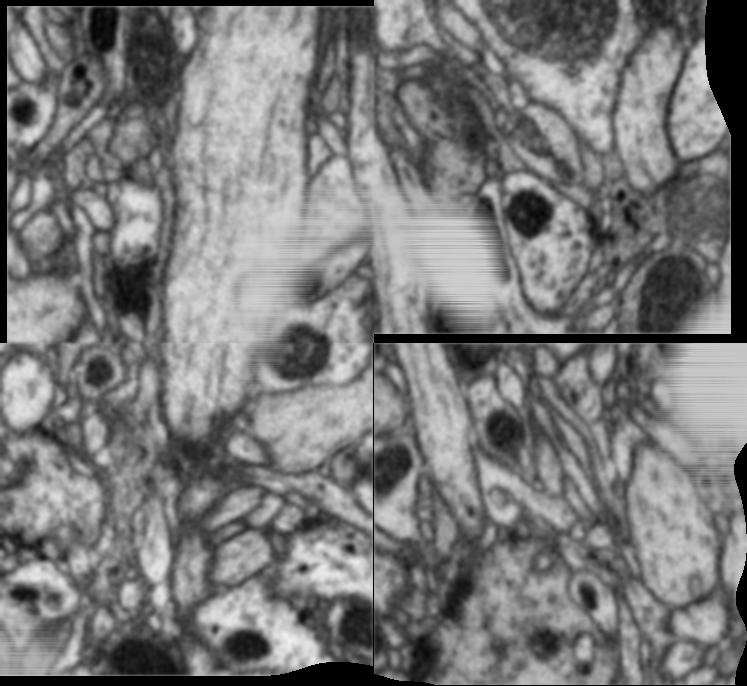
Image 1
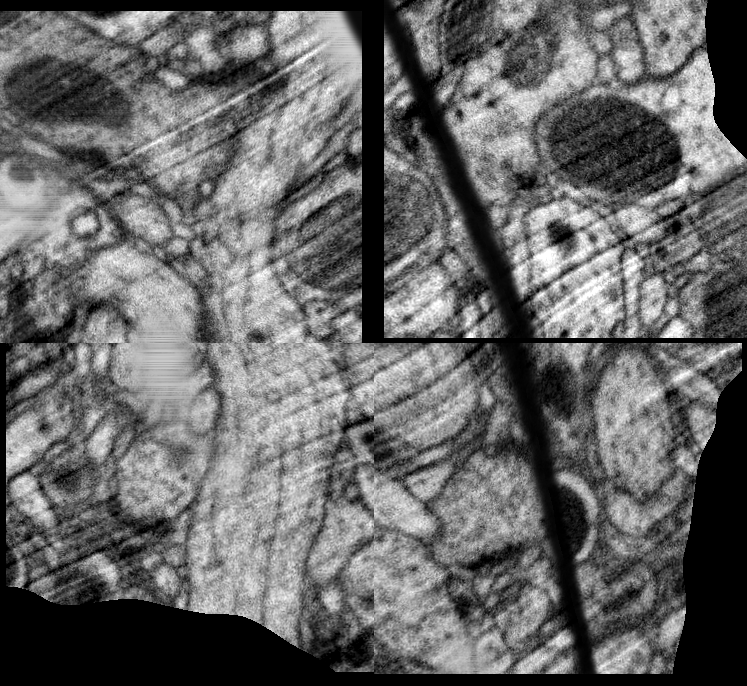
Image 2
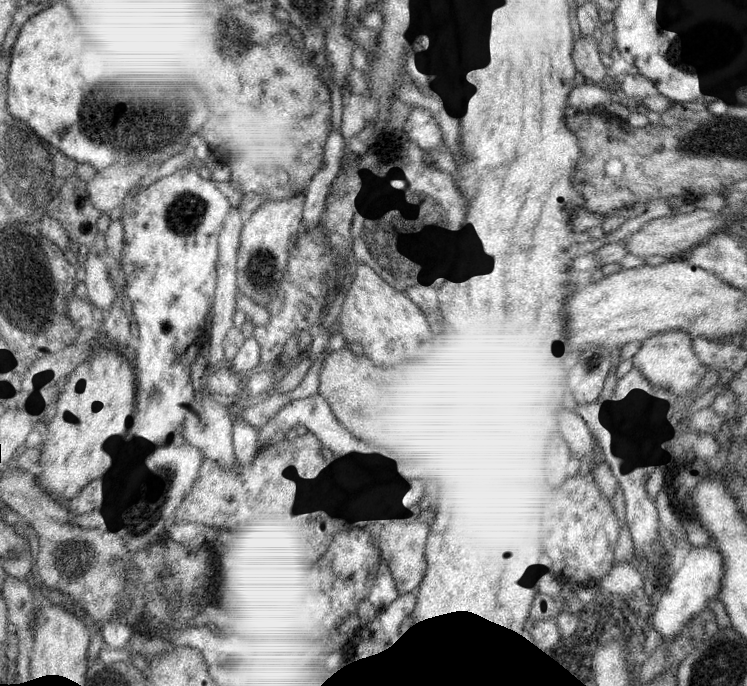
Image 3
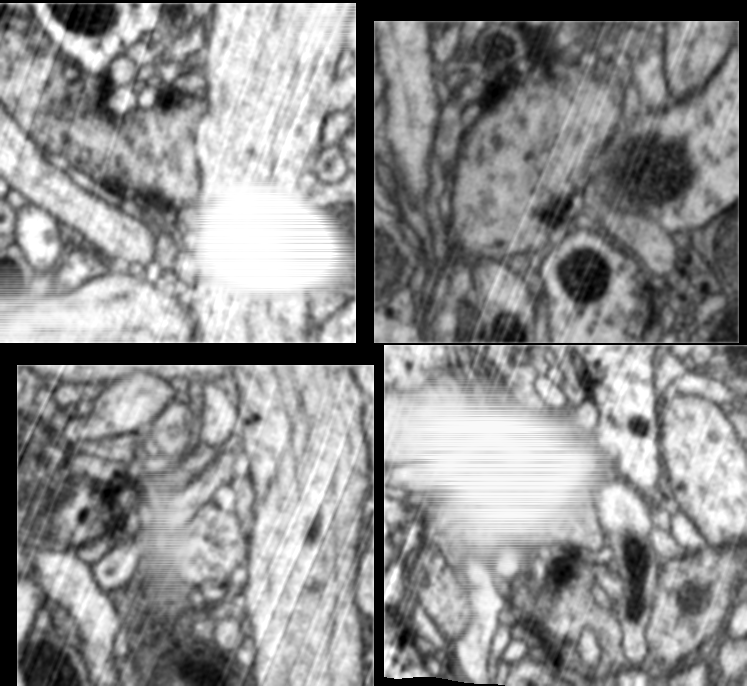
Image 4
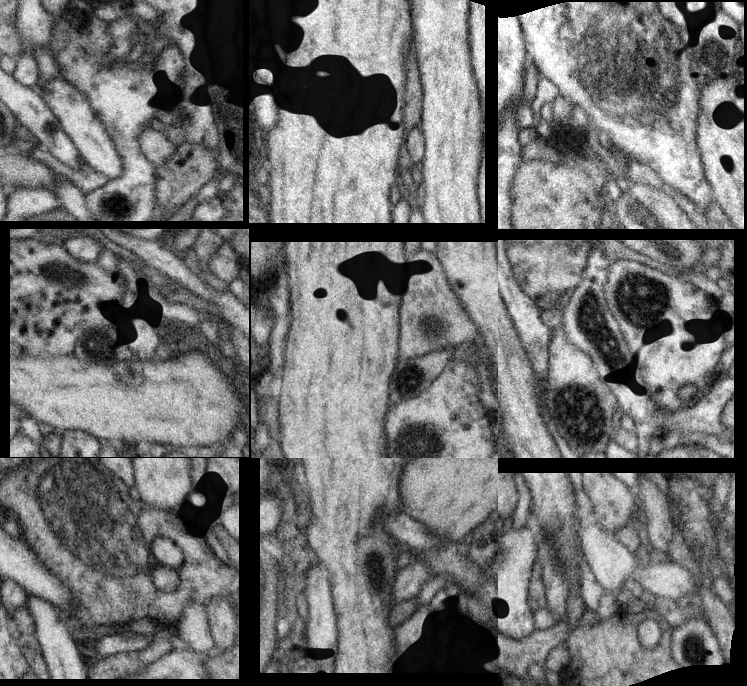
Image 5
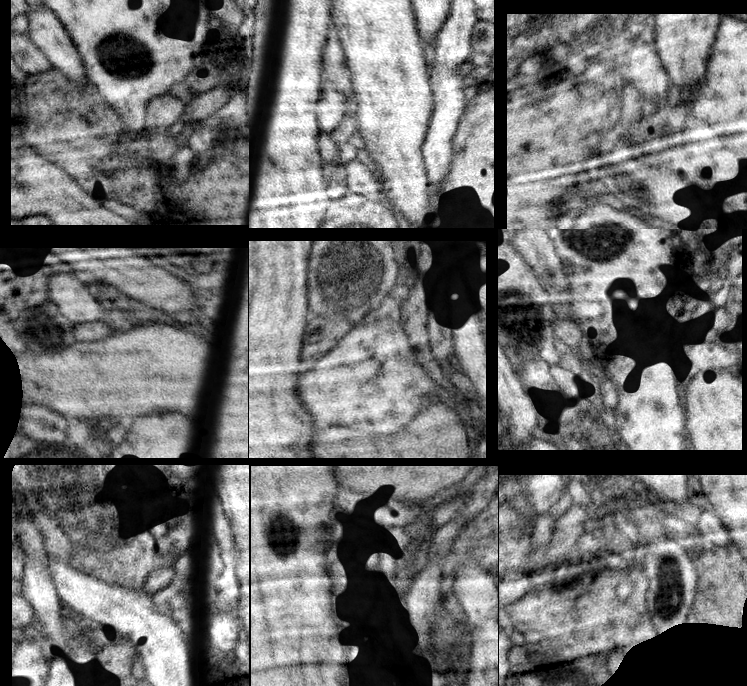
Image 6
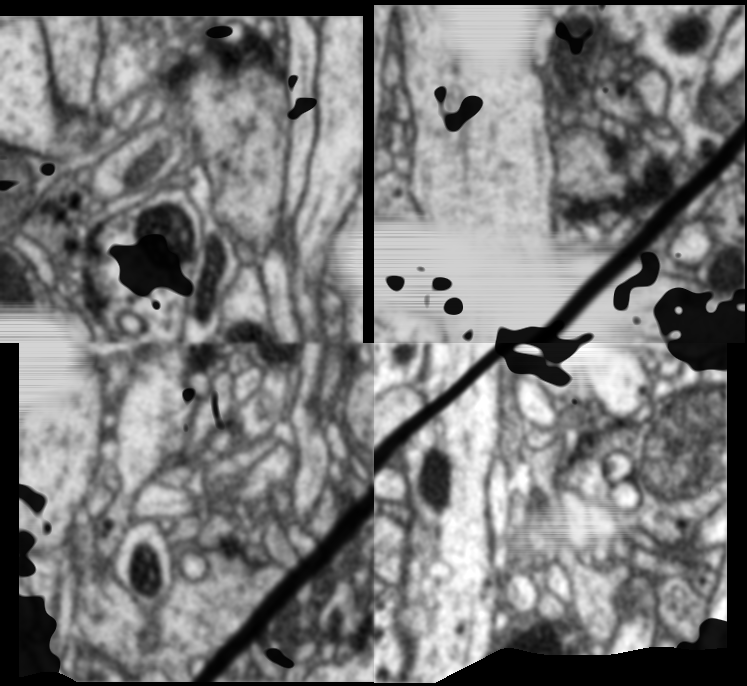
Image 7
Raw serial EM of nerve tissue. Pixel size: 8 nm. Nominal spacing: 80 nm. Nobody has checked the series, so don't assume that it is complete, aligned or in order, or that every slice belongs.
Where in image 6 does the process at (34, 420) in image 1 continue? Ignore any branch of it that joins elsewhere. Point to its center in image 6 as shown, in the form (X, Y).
(155, 443)

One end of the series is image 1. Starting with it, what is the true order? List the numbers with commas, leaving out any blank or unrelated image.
1, 5, 7, 6, 4, 3, 2

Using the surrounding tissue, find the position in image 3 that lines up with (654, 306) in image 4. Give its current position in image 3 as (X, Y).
(113, 239)

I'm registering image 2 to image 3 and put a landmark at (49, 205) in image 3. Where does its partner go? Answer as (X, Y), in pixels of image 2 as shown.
(701, 244)

